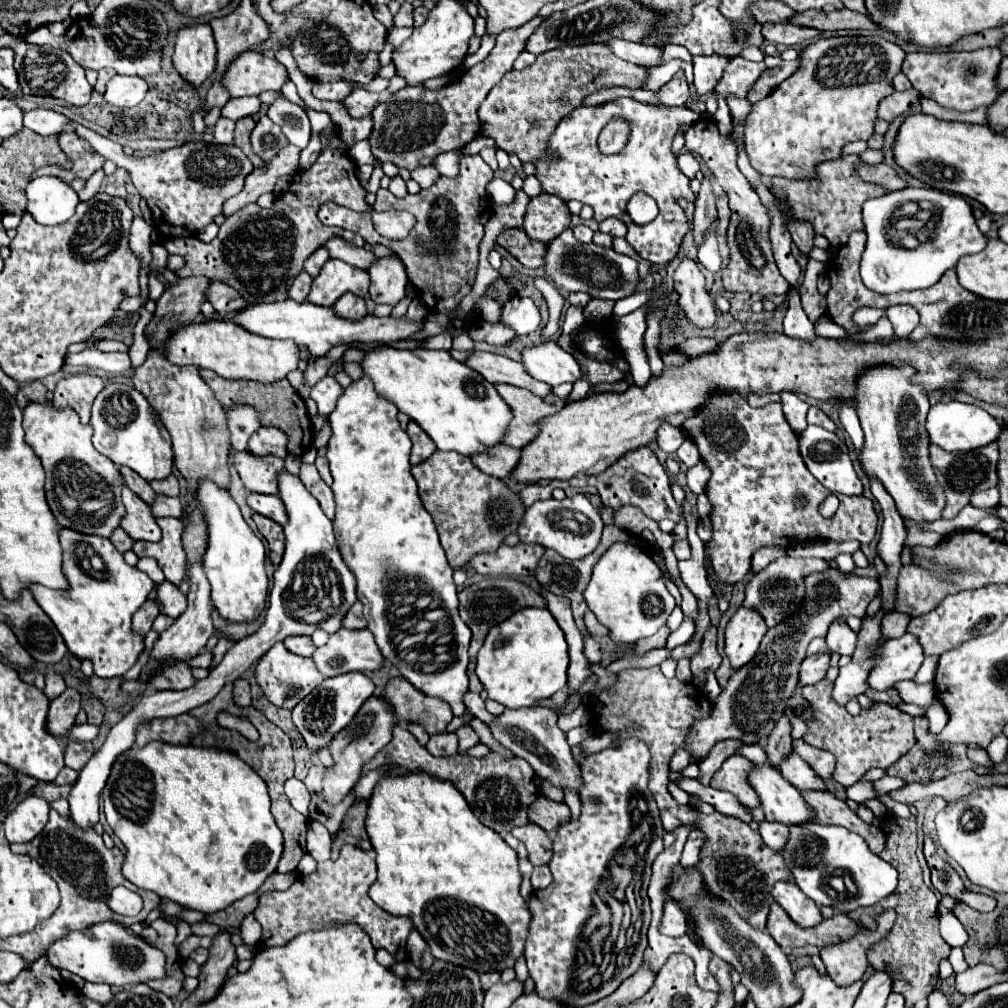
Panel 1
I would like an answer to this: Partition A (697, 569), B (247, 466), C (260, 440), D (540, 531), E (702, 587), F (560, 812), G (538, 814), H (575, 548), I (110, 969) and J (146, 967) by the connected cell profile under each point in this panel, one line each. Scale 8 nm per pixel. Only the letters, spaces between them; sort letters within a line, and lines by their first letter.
A E
B
C
D H
F G
I J

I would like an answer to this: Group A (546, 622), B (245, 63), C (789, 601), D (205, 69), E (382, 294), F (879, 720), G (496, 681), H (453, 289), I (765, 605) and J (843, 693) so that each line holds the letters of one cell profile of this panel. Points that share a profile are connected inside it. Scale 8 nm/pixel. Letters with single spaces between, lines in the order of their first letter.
A G
B
C I
D
E
F
H
J

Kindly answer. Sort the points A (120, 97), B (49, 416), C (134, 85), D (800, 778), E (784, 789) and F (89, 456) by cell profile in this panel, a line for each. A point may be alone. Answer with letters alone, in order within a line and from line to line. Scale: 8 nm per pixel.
A C
B F
D
E

